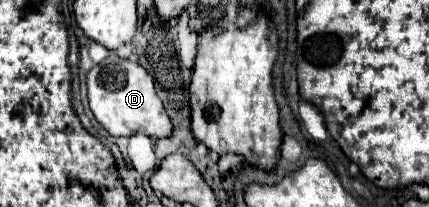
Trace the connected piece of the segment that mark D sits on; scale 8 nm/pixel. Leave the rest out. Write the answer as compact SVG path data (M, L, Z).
M111 54L103 62L95 64L87 72L87 98L93 116L111 136L131 136L135 132L143 132L147 136L165 138L173 130L163 102L155 92L155 82L139 62Z

